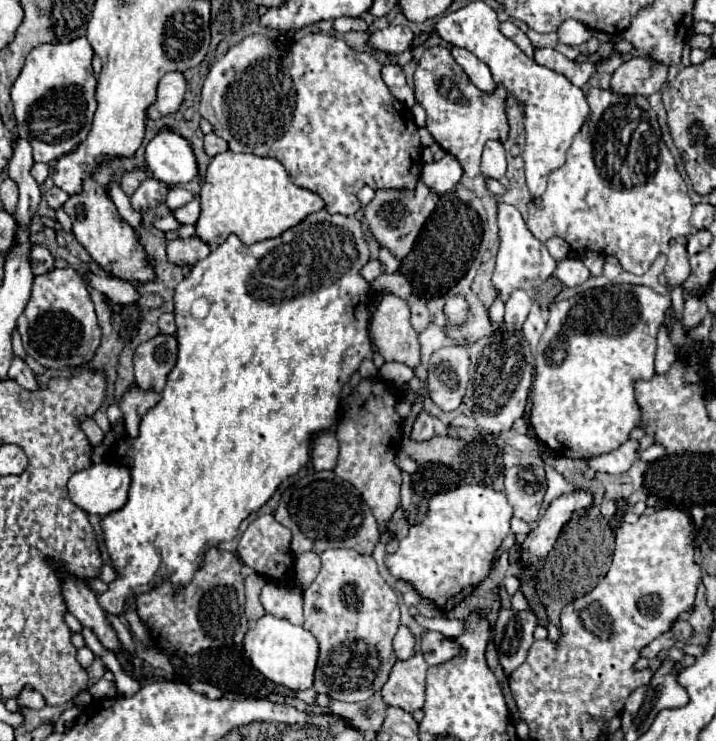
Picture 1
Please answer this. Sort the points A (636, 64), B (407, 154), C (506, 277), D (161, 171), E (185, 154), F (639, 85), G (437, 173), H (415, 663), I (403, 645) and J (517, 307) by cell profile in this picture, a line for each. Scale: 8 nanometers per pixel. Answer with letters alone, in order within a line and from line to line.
A F
B
C
D E
G
H
I
J

